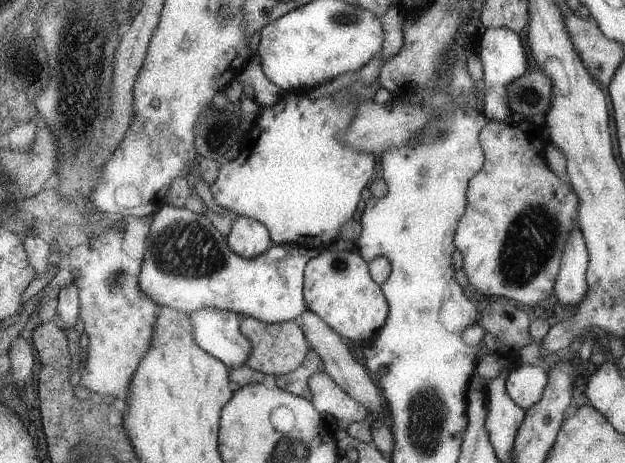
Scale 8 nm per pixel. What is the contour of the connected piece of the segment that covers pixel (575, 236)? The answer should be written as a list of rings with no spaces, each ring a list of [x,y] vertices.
[[[575,224],[566,238],[565,252],[562,254],[558,278],[555,281],[555,296],[563,306],[576,306],[588,289],[586,268],[589,254],[581,231]]]

